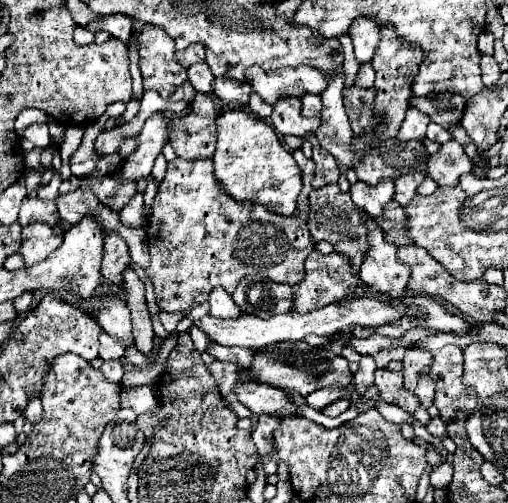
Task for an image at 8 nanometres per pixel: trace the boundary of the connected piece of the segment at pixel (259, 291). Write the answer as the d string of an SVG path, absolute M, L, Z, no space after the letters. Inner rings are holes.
M249 275L241 279L241 283L237 285L231 297L245 313L265 317L265 319L277 313L293 311L291 287L285 283L275 283L259 275Z

